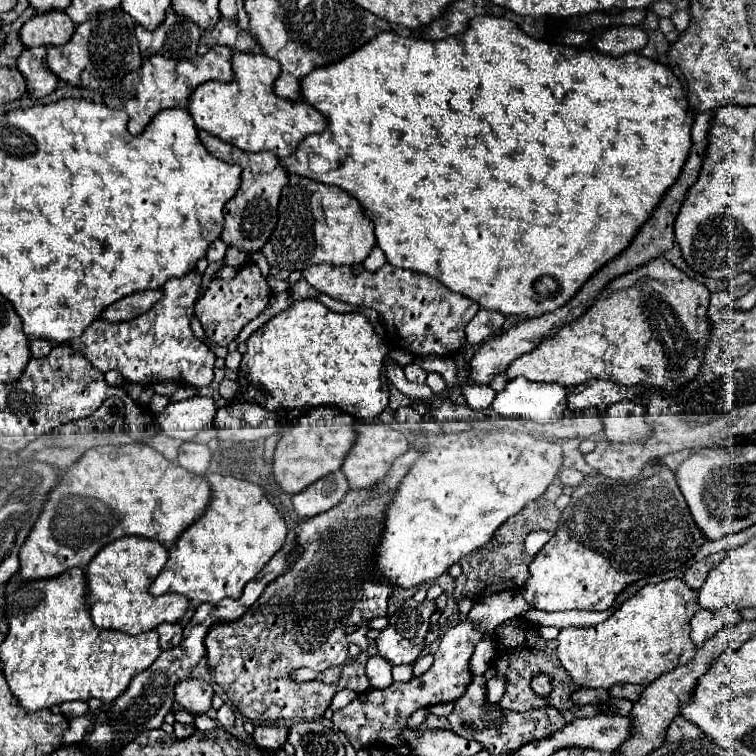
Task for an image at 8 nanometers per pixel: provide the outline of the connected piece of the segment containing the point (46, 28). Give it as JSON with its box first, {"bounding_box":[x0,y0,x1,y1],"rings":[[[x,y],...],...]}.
{"bounding_box":[20,12,74,48],"rings":[[[64,12],[36,14],[20,30],[20,42],[26,48],[32,46],[62,46],[74,34],[74,24]]]}

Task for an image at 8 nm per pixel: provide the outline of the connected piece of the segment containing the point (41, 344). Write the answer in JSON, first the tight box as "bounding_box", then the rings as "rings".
{"bounding_box":[30,338,52,358],"rings":[[[34,338],[30,340],[30,352],[34,358],[42,358],[42,356],[48,356],[52,344],[48,340],[42,340],[42,338]]]}

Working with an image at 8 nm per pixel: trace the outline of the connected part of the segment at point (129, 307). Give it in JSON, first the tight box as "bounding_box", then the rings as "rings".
{"bounding_box":[102,290,162,322],"rings":[[[144,290],[144,292],[136,292],[130,294],[114,304],[110,304],[110,308],[106,308],[102,312],[102,320],[110,320],[110,322],[122,322],[122,320],[132,320],[142,316],[150,306],[156,304],[156,300],[160,300],[162,290]]]}

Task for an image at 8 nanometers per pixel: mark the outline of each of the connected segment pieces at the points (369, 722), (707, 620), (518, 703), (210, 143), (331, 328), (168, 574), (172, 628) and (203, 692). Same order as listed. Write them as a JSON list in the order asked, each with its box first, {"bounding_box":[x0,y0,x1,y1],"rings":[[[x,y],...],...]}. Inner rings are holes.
[{"bounding_box":[334,622,482,750],"rings":[[[460,622],[452,626],[440,640],[440,646],[434,654],[434,662],[430,670],[418,678],[412,678],[410,682],[394,682],[388,688],[382,690],[366,690],[356,696],[354,702],[344,706],[342,710],[334,712],[334,726],[344,732],[350,740],[350,744],[360,750],[360,748],[400,748],[404,746],[402,740],[402,728],[406,728],[408,716],[418,710],[418,708],[428,708],[434,704],[444,704],[444,702],[456,702],[466,686],[472,682],[468,660],[472,656],[474,644],[482,638],[482,634],[476,630],[474,622]]]},{"bounding_box":[690,608,742,648],"rings":[[[720,608],[716,612],[706,612],[706,610],[698,610],[696,616],[692,618],[690,626],[692,626],[692,642],[696,644],[696,648],[702,648],[702,644],[706,640],[710,640],[720,628],[726,626],[734,626],[738,624],[742,618],[734,608]]]},{"bounding_box":[492,620,580,712],"rings":[[[506,620],[494,630],[494,636],[496,636],[496,654],[492,666],[496,668],[496,676],[506,680],[506,692],[498,702],[500,708],[514,712],[526,712],[530,708],[544,708],[544,706],[552,706],[560,712],[578,710],[578,704],[572,702],[572,694],[580,690],[580,686],[574,684],[570,680],[570,674],[562,668],[556,655],[556,640],[544,640],[538,632],[538,626],[528,624],[526,620]],[[536,672],[544,672],[553,679],[553,692],[548,698],[540,698],[530,690],[530,678]]]},{"bounding_box":[198,130,288,254],"rings":[[[198,130],[198,136],[202,140],[202,144],[206,146],[206,150],[216,156],[218,160],[230,162],[230,164],[240,164],[242,170],[242,188],[236,192],[236,196],[226,204],[224,208],[224,232],[222,232],[222,240],[228,246],[234,246],[238,250],[244,250],[248,254],[258,252],[266,240],[270,238],[270,234],[276,228],[278,222],[278,202],[280,202],[280,192],[282,188],[288,184],[288,172],[282,168],[278,156],[274,156],[272,152],[244,152],[234,148],[232,144],[226,144],[224,140],[218,140],[216,136],[212,136],[206,130]]]},{"bounding_box":[240,300,390,422],"rings":[[[300,300],[294,302],[286,312],[274,316],[260,330],[256,330],[248,342],[248,350],[242,358],[240,370],[244,372],[250,388],[248,400],[264,406],[266,410],[294,410],[294,408],[312,408],[312,406],[338,406],[344,412],[372,422],[388,406],[390,392],[386,390],[386,380],[382,380],[384,356],[388,354],[388,342],[374,332],[370,320],[358,312],[338,314],[328,310],[318,300]]]},{"bounding_box":[150,474,286,604],"rings":[[[210,474],[208,482],[212,484],[212,502],[204,516],[168,548],[170,558],[150,586],[152,596],[174,592],[188,596],[192,604],[218,604],[224,598],[238,600],[244,586],[286,542],[286,522],[258,484],[222,474]]]},{"bounding_box":[156,624,182,650],"rings":[[[162,624],[156,628],[160,634],[160,648],[170,650],[180,644],[182,640],[182,626],[180,624]]]},{"bounding_box":[176,680,212,714],"rings":[[[182,680],[176,684],[176,702],[184,706],[190,714],[206,714],[212,704],[212,686],[206,680]]]}]

